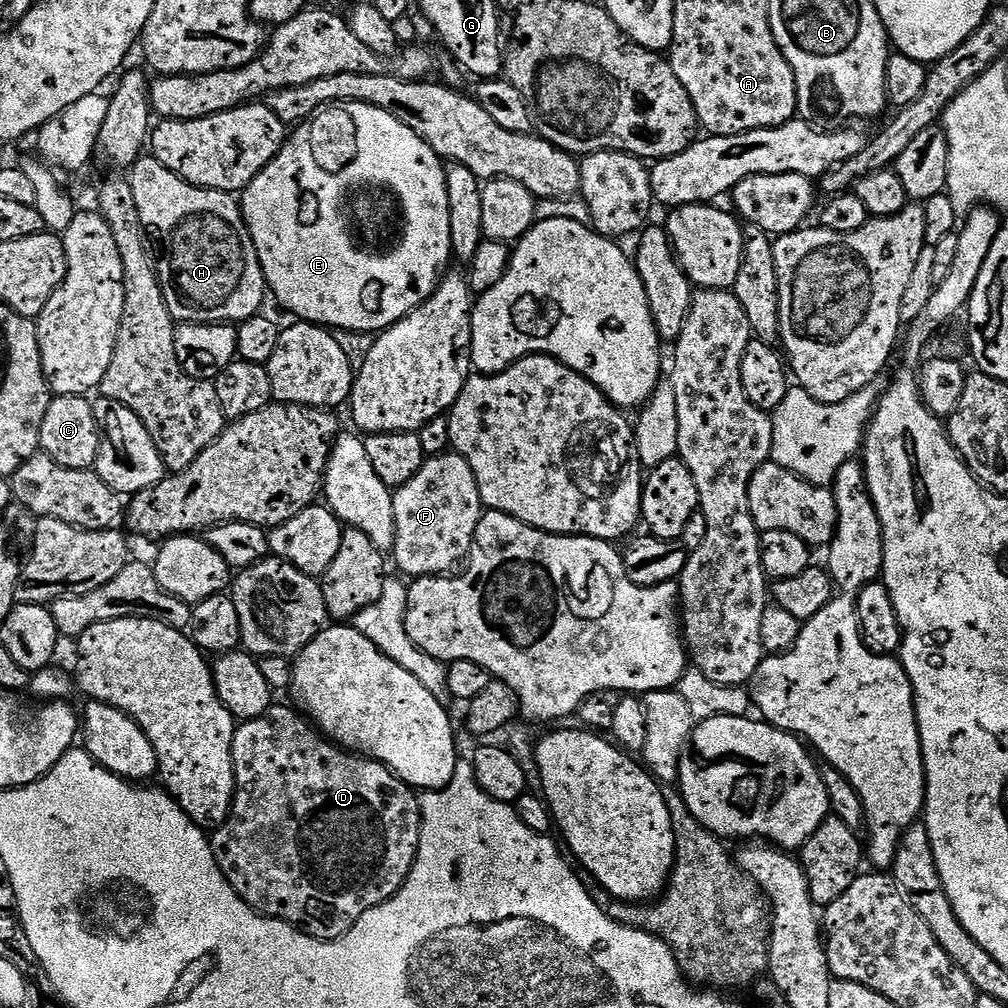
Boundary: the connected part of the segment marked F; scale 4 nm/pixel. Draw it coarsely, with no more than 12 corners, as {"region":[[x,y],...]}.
{"region":[[428,456],[392,493],[408,578],[467,561],[482,515],[470,462]]}

